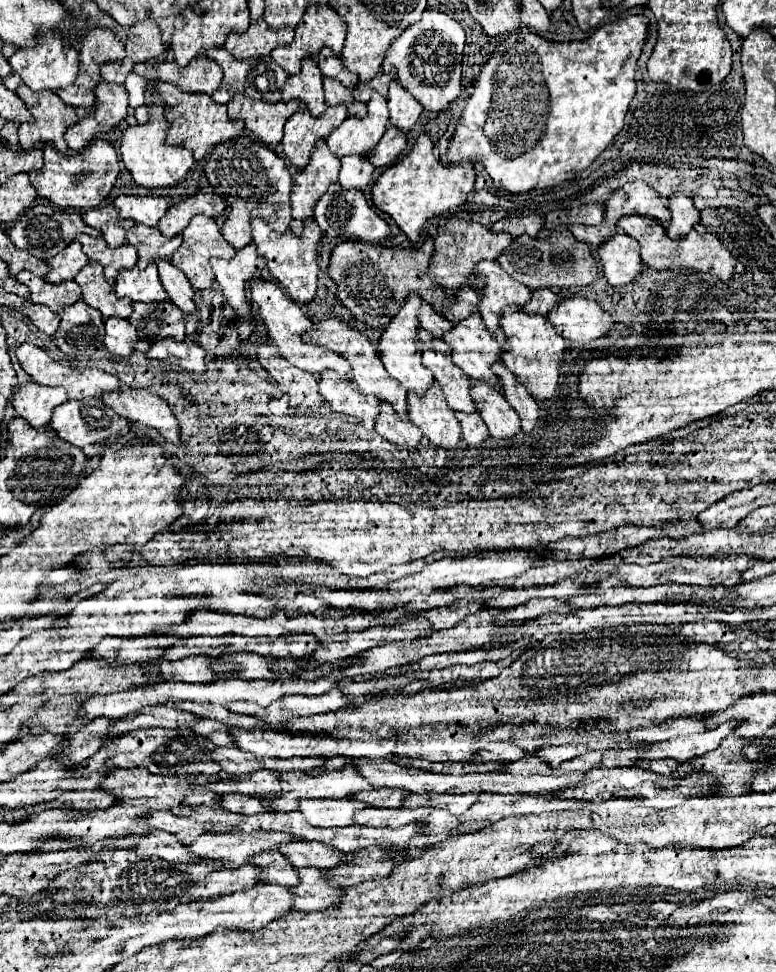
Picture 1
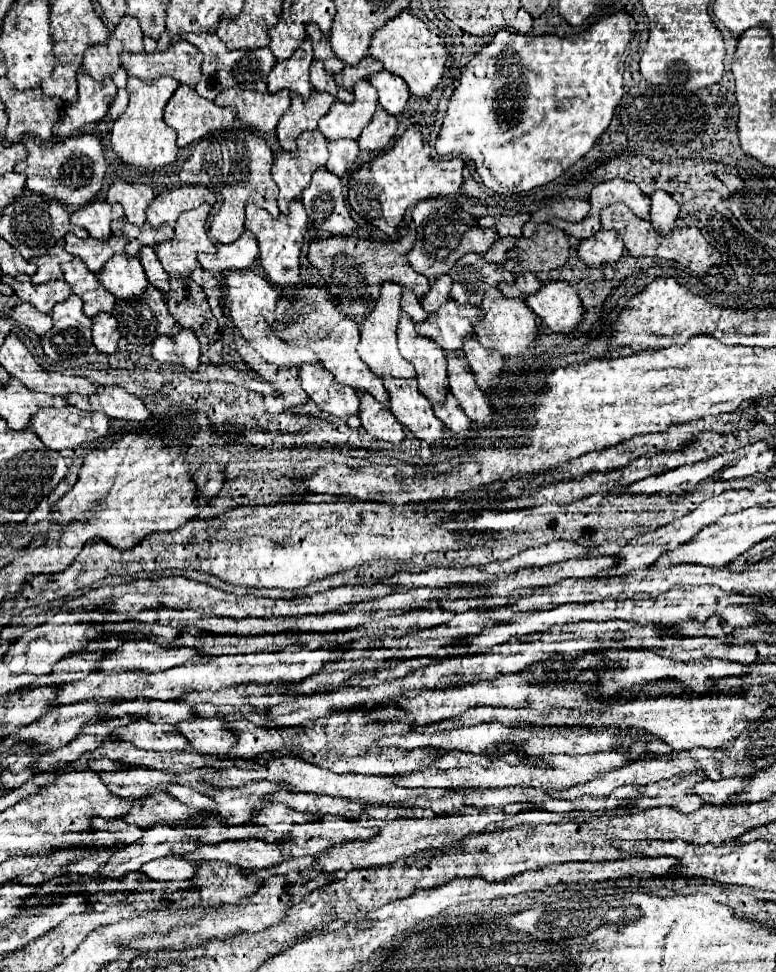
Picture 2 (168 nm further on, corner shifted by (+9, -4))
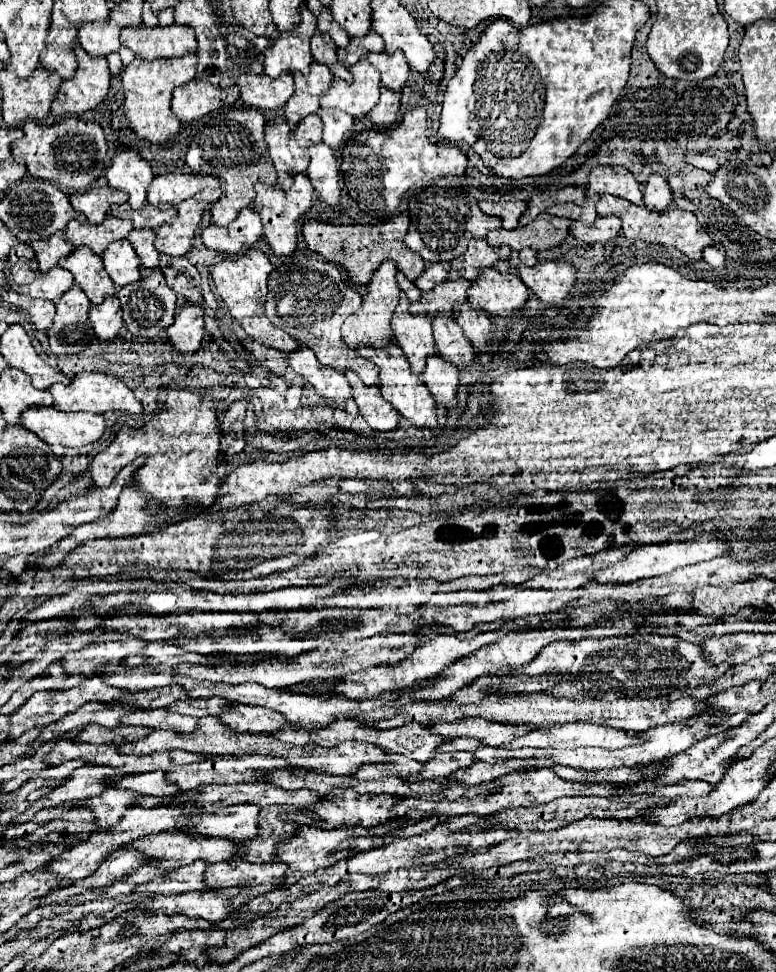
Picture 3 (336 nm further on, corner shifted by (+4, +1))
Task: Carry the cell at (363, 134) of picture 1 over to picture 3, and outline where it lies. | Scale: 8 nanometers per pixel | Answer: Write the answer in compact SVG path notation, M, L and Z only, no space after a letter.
M360 59L358 63L350 65L350 73L354 77L352 83L336 77L332 79L332 85L320 97L320 105L340 109L352 117L364 117L378 101L380 73L368 59Z

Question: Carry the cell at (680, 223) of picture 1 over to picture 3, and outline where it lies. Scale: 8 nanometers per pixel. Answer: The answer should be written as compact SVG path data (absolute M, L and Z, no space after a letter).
M656 173L648 177L642 195L644 195L644 205L652 211L662 211L672 205L672 191L670 191L666 179Z

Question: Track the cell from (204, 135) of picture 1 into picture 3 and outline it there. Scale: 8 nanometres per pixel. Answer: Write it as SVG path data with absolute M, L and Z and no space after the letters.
M192 79L174 89L172 111L180 121L194 121L216 109L234 105L239 97L240 89L237 85L220 89L218 85L212 85L208 81Z

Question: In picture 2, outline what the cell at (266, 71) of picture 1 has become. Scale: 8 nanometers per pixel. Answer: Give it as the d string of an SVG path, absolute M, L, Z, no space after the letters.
M185 34L183 38L203 52L203 76L195 88L199 96L215 100L217 94L227 88L243 88L261 94L267 92L267 74L271 72L271 64L275 64L275 58L267 46L257 50L229 50L217 34Z

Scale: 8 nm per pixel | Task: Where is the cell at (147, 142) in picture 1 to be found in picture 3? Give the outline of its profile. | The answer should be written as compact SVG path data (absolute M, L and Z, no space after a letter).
M186 53L184 57L176 59L160 59L160 61L144 61L136 57L122 73L122 87L124 87L124 113L130 121L130 127L136 131L138 137L150 143L162 143L164 139L172 137L180 129L180 119L174 117L170 109L172 91L180 83L188 83L196 77L196 53Z

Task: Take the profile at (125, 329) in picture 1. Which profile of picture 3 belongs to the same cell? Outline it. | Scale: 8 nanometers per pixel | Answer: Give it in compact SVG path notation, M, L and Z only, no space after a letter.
M106 297L100 305L94 305L90 309L90 321L94 327L94 333L102 341L110 341L118 335L118 329L122 327L122 309L118 297Z

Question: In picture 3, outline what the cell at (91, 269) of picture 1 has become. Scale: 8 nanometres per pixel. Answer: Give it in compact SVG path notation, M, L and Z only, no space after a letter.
M78 247L70 255L58 261L60 267L72 271L76 285L88 295L94 305L100 305L104 297L114 295L114 283L108 277L102 259L88 247Z

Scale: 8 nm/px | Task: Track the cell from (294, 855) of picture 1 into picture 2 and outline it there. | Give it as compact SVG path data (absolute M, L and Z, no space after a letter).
M225 840L219 844L205 844L193 854L185 854L183 858L189 862L223 860L227 864L237 864L245 870L269 868L285 860L281 846L263 840Z

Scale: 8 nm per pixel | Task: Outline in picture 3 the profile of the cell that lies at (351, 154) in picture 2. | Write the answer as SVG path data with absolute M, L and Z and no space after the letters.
M320 109L318 111L322 123L324 123L324 135L322 141L326 145L330 145L336 153L340 153L344 149L344 143L350 139L352 135L352 117L348 117L346 113L334 111L334 109Z

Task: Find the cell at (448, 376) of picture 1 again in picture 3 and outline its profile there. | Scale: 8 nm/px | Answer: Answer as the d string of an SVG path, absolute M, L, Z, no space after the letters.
M400 292L400 301L392 315L392 333L398 339L398 345L402 347L412 373L420 375L426 367L426 357L436 353L434 337L432 337L432 323L430 317L412 315L408 311L408 297Z

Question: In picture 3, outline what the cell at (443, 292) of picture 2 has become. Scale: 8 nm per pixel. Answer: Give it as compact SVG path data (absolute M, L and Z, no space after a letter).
M430 263L424 273L420 277L416 277L414 285L422 291L430 291L432 287L436 287L438 283L442 283L446 279L450 271L450 263Z

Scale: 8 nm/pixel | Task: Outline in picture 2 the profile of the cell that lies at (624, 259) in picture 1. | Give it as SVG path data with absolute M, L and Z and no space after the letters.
M599 230L593 238L581 242L577 252L589 268L599 268L605 264L615 264L625 254L625 246L615 230Z

